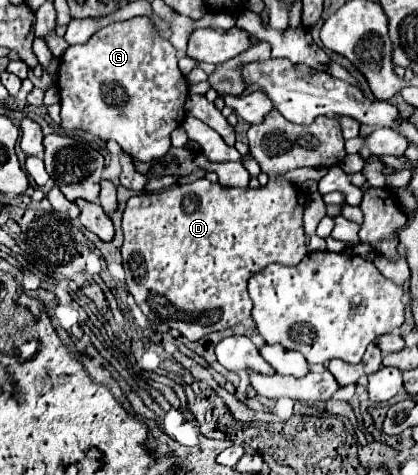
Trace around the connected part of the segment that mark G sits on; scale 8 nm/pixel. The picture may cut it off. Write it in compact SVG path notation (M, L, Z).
M147 16L113 22L95 32L89 42L69 46L59 64L57 88L61 96L61 128L81 130L103 142L115 140L127 154L141 162L153 162L167 156L171 146L171 132L185 120L185 100L189 84L177 66L177 50L163 38Z

